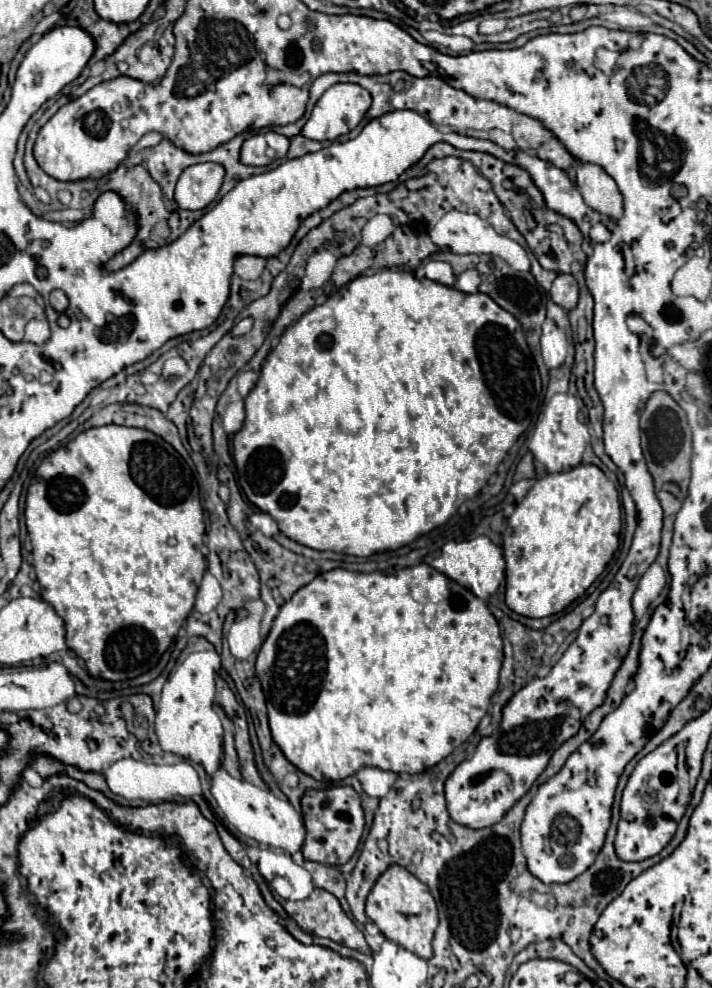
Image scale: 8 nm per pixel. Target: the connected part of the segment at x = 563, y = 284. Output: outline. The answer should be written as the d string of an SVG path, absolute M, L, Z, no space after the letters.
M557 275L551 287L551 299L563 307L565 311L571 311L577 307L579 301L579 287L573 275Z

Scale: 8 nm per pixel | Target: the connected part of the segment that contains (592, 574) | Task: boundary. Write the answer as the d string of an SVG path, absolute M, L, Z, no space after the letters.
M577 465L563 473L549 473L537 479L533 489L517 503L509 525L503 533L503 557L507 561L505 603L511 611L523 617L549 617L567 609L581 597L591 583L605 571L619 547L621 533L621 503L615 485L595 465Z

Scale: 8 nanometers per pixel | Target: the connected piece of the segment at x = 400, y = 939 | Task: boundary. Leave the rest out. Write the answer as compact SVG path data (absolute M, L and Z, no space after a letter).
M391 865L375 883L367 897L367 917L381 929L381 933L389 941L397 941L403 949L417 953L423 959L433 957L433 935L439 925L437 905L427 885L423 885L417 877L413 877L407 869L399 865Z

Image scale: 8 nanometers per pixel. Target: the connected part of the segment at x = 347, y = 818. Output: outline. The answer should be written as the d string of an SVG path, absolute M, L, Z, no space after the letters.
M329 787L321 791L307 791L301 799L303 819L305 819L305 845L301 853L307 861L317 861L323 865L345 865L359 847L365 819L363 807L357 791L353 787Z

